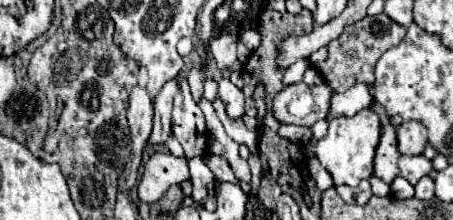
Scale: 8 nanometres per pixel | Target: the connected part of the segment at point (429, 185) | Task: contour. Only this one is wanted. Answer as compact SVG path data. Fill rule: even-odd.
M424 176L418 184L416 184L416 198L420 200L430 200L434 196L434 180L430 176Z

